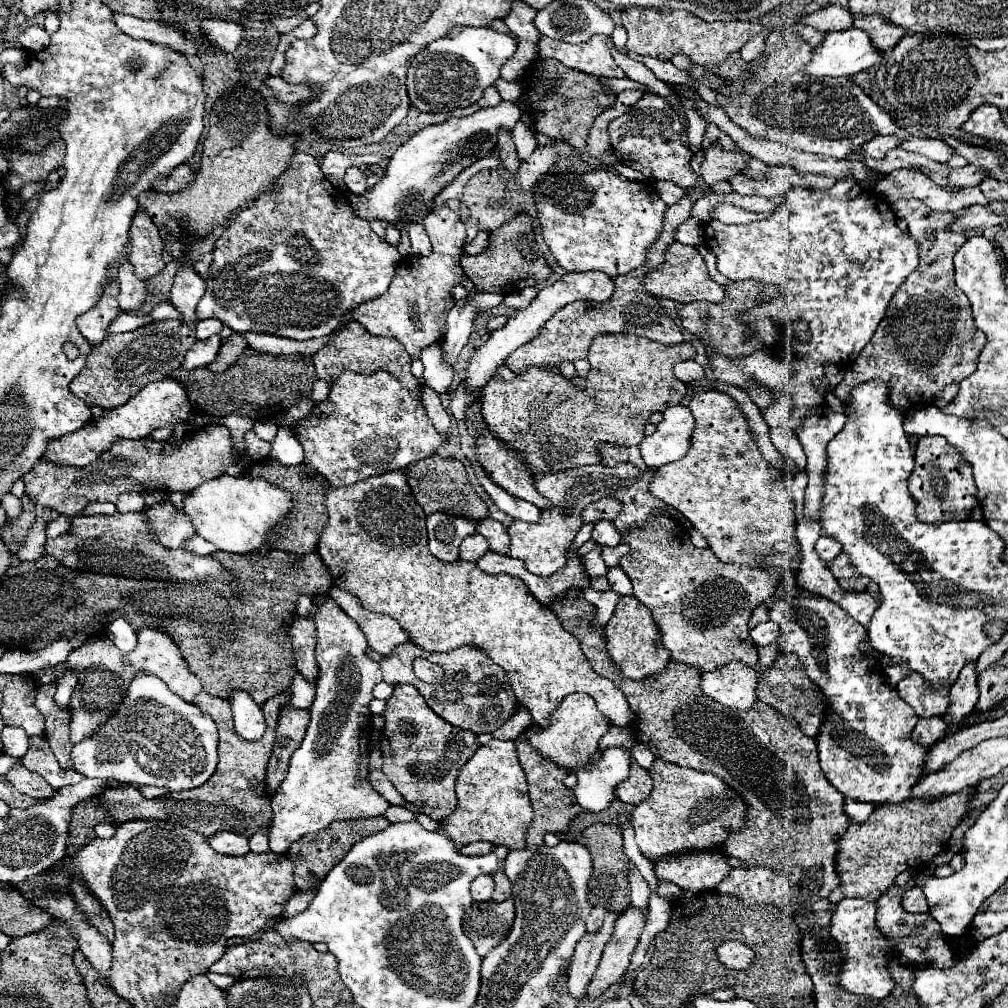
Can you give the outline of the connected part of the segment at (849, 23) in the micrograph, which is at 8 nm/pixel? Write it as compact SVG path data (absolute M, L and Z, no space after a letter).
M827 5L809 17L801 17L801 21L823 33L845 31L845 29L853 27L853 15L839 5Z

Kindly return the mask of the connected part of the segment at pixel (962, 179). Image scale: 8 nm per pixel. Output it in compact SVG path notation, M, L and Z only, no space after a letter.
M967 165L963 169L951 169L949 181L957 187L975 187L981 185L983 179L987 179L989 173L977 165Z

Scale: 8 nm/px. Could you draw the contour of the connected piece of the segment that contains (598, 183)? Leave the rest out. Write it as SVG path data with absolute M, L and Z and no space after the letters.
M591 171L583 175L543 175L537 185L537 209L545 243L549 245L557 263L567 271L603 271L611 279L625 275L645 263L647 249L655 243L667 205L645 183L623 181L613 171Z

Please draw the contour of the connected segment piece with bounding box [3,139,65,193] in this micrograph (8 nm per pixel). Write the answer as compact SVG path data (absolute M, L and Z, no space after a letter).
M61 139L55 143L49 143L39 155L13 151L11 171L3 179L5 189L13 193L13 191L19 191L19 187L23 187L25 183L45 181L53 169L57 171L63 167L63 151L65 151L65 143Z

